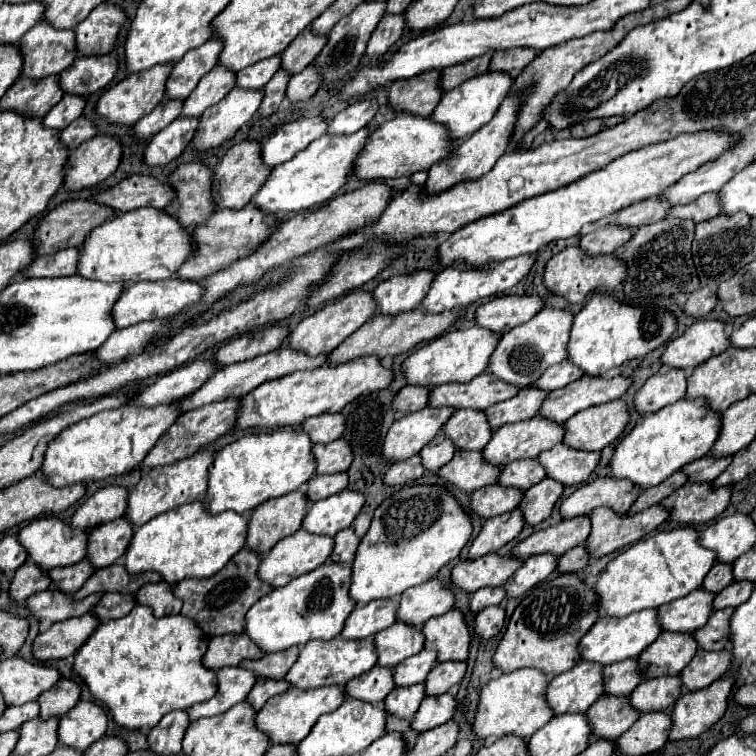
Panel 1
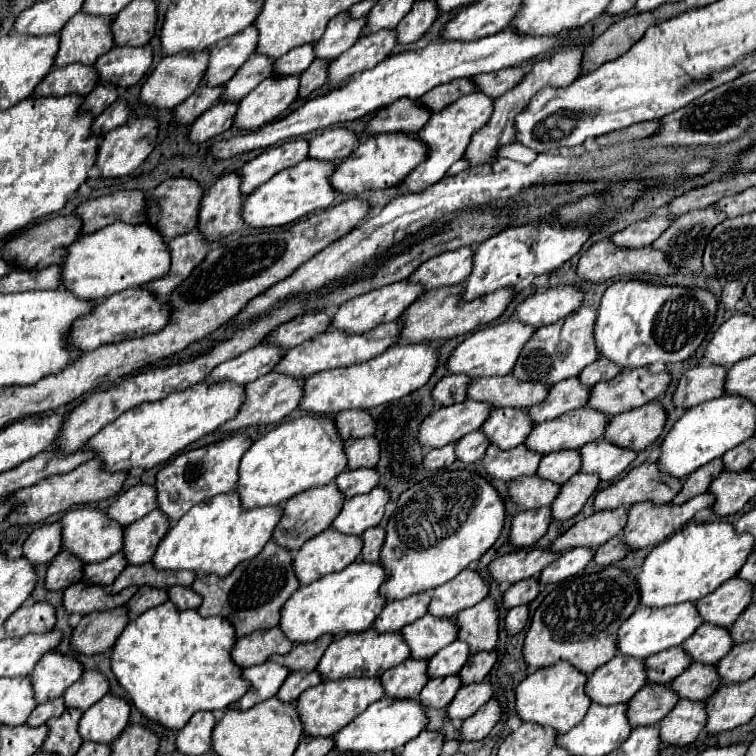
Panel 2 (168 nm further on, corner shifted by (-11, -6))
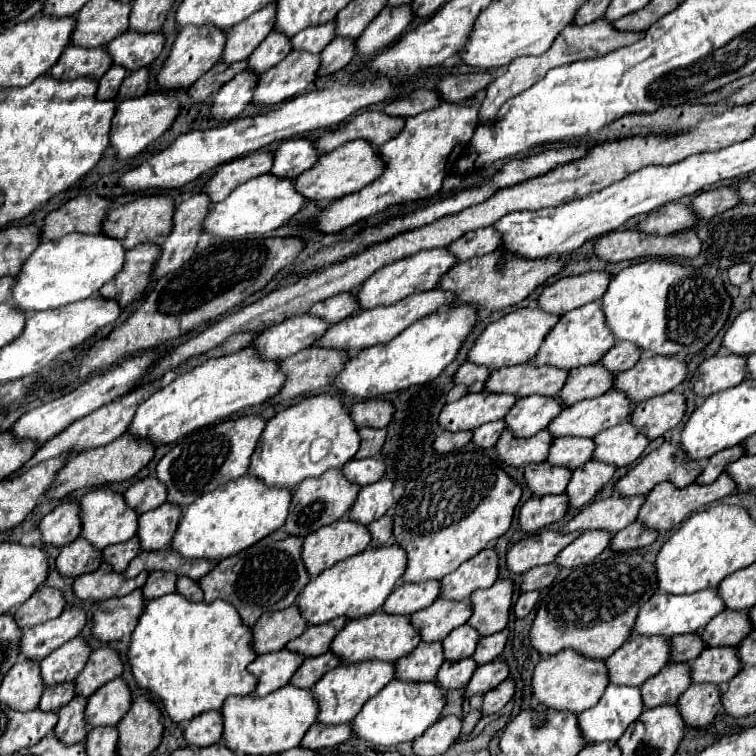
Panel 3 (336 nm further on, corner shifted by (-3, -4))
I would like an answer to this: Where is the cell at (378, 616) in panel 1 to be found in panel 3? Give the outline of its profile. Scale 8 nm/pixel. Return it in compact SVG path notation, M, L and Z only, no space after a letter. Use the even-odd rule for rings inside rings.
M424 582L424 584L402 584L392 590L388 600L384 602L382 610L386 614L410 616L420 608L430 606L438 598L438 582Z

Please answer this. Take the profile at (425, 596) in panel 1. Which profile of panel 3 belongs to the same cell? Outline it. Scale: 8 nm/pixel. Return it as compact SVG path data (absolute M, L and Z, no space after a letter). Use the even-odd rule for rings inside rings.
M486 548L440 580L440 598L460 602L468 598L474 590L492 586L496 578L498 578L498 556L494 548Z

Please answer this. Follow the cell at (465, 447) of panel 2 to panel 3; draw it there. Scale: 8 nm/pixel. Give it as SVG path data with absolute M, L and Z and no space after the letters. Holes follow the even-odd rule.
M498 420L498 422L488 422L484 426L478 426L474 432L472 432L472 444L476 448L492 448L496 444L496 438L502 434L504 430L504 422Z

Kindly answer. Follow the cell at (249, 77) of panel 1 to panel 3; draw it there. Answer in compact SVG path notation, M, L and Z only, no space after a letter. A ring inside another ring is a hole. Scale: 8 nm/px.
M328 22L324 26L302 30L300 34L296 34L290 40L292 42L292 50L306 50L310 54L320 54L320 50L324 50L324 46L334 38L332 30L334 30L332 22Z

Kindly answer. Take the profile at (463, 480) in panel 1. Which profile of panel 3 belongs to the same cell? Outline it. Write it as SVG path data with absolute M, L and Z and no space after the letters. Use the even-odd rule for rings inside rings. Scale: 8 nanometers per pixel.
M504 430L496 442L496 456L500 462L512 468L520 468L524 464L544 462L548 454L548 446L552 444L552 436L542 430L532 438L512 438L510 430Z

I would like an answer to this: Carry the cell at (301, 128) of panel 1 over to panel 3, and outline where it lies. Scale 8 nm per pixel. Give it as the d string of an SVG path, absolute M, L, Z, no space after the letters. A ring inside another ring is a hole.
M252 152L232 162L226 162L206 182L204 192L210 194L212 202L222 202L232 190L236 190L236 186L260 174L266 174L272 168L272 164L274 164L272 152Z

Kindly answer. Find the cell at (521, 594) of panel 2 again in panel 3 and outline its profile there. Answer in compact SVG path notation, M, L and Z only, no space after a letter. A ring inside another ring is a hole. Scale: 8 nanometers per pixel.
M546 564L546 566L536 566L532 570L528 570L524 574L524 580L520 584L520 592L528 592L528 590L542 590L544 586L548 586L554 576L558 574L556 564Z

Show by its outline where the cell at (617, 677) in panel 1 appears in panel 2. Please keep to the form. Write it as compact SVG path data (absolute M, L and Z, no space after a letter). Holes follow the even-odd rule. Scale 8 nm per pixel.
M668 648L664 652L652 654L646 658L646 670L648 670L648 682L660 682L670 684L676 676L680 676L688 666L692 664L692 658L684 652L684 648Z

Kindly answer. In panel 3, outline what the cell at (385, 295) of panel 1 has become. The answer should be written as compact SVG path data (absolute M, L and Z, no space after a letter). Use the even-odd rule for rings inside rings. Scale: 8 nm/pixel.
M492 228L474 230L474 232L464 234L456 242L452 242L448 246L448 252L456 258L456 262L466 262L470 258L478 258L496 250L496 242L500 242L500 238L492 234Z

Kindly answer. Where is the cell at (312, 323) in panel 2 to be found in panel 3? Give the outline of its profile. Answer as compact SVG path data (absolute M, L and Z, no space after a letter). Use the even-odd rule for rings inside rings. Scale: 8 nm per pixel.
M338 294L338 296L324 300L324 302L314 304L308 314L332 324L332 322L340 322L342 318L346 318L348 314L352 314L356 310L358 310L356 294Z

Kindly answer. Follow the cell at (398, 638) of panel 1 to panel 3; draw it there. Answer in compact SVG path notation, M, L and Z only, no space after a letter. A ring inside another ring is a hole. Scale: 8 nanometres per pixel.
M438 598L424 610L418 610L410 616L412 626L420 632L422 642L440 642L444 640L454 628L468 622L472 610L468 600L462 602L448 602Z

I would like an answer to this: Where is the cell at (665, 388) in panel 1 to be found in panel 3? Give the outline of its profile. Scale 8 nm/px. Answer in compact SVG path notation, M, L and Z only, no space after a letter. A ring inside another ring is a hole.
M718 354L706 358L696 374L690 378L692 392L698 396L710 396L732 388L744 380L744 358L734 354Z

